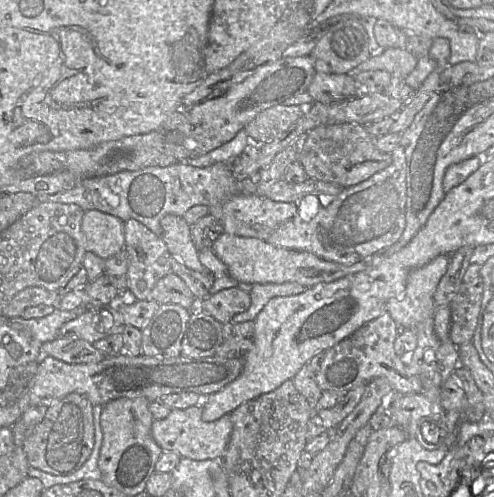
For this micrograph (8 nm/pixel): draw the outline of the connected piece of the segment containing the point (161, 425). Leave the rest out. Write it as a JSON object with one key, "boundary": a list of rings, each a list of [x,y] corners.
{"boundary":[[[195,405],[186,409],[172,409],[170,414],[161,420],[154,420],[151,428],[155,442],[164,451],[178,453],[182,458],[197,461],[221,459],[233,430],[231,415],[226,414],[213,422],[202,419],[203,405]]]}

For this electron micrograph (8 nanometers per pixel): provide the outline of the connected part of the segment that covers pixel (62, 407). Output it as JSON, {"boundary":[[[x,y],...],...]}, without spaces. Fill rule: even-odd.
{"boundary":[[[68,394],[47,406],[43,420],[28,429],[23,449],[31,467],[53,475],[77,471],[91,456],[95,443],[94,406],[83,395]]]}

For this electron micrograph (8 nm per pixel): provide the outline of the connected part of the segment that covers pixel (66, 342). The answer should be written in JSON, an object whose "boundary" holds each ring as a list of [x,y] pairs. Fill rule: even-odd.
{"boundary":[[[57,338],[45,342],[40,348],[41,357],[53,357],[68,364],[91,364],[103,361],[106,356],[93,344],[73,338]]]}

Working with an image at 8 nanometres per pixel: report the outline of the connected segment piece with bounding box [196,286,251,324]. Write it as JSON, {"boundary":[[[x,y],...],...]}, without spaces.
{"boundary":[[[238,286],[220,290],[202,302],[196,299],[198,309],[204,310],[222,324],[231,322],[235,315],[245,312],[250,305],[250,294]]]}

